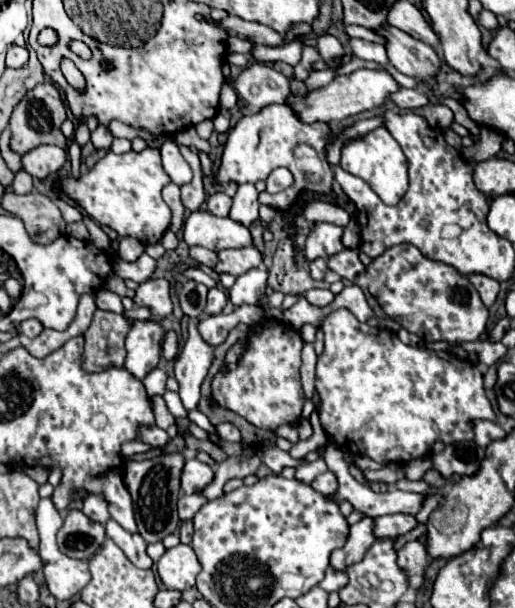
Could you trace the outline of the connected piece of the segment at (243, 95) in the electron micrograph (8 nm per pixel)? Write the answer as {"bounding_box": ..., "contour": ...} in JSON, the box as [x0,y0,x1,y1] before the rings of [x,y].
{"bounding_box":[232,63,290,109],"contour":[[[252,63],[246,67],[236,81],[232,81],[238,97],[246,107],[262,109],[272,103],[284,103],[290,95],[290,81],[274,71],[270,65]]]}

